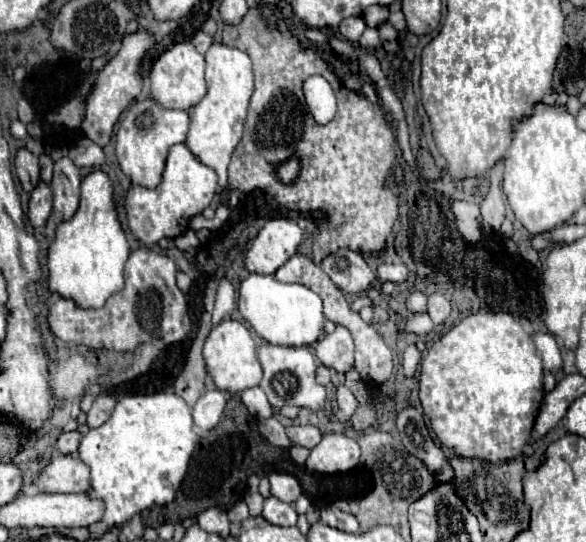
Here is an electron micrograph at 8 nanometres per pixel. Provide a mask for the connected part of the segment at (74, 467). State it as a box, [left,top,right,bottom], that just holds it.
[38,450,90,492]

